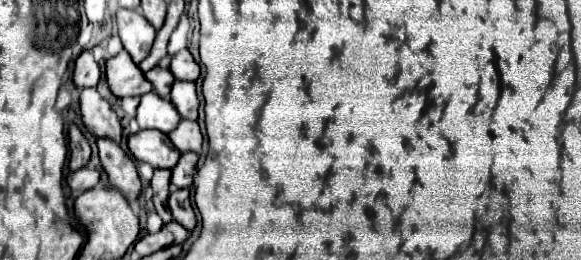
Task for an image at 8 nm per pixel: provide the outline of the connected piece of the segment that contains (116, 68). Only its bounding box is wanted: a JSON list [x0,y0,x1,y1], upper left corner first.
[106,50,152,98]

